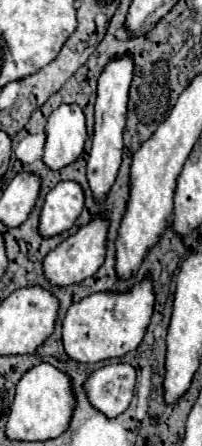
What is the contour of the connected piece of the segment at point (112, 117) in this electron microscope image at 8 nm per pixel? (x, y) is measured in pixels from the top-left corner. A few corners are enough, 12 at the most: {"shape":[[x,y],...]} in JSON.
{"shape":[[133,57],[109,59],[97,79],[87,179],[97,201],[115,183]]}

